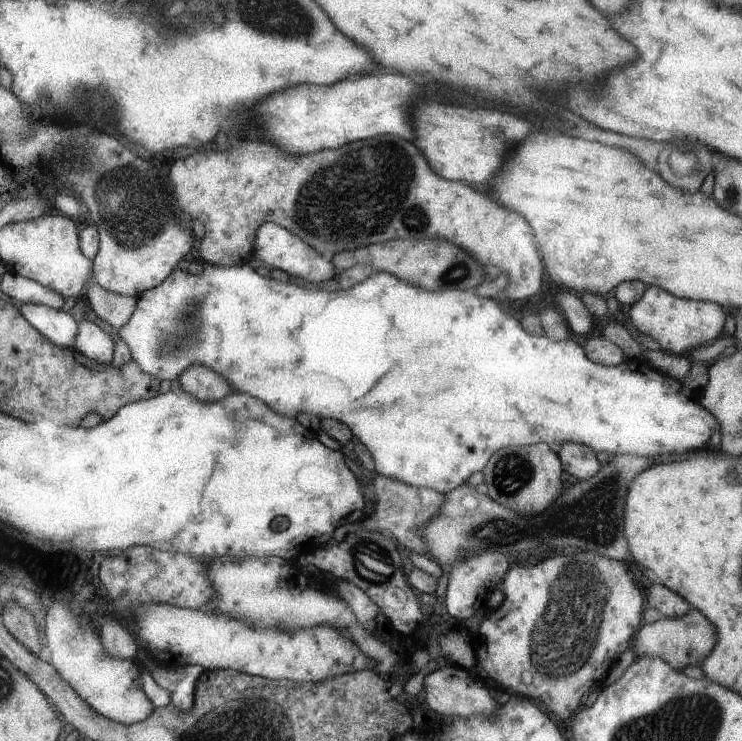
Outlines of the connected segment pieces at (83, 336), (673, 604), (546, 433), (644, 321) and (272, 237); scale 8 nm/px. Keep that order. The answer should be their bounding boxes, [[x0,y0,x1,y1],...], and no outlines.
[[75,319,114,364],[647,584,690,618],[117,262,719,493],[629,286,725,356],[253,222,336,282]]

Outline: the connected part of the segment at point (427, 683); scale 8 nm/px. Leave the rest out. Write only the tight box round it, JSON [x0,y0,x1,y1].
[421,663,499,718]

